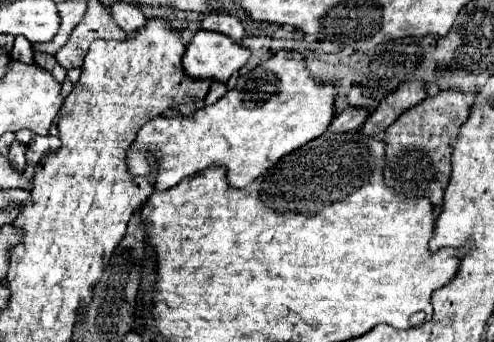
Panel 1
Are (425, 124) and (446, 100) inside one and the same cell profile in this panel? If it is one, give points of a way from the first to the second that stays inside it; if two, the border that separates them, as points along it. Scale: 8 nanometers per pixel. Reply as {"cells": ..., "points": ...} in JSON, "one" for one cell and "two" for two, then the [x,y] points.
{"cells":"one","points":[[429,109]]}

